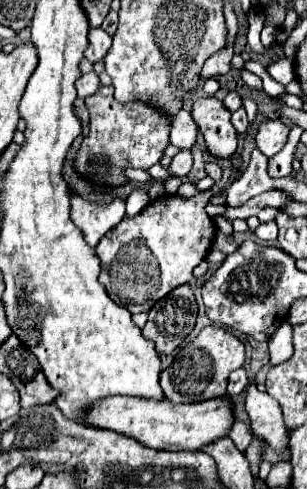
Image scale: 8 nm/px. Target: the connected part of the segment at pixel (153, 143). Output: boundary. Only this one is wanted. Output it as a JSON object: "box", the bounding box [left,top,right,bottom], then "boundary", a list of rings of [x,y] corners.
{"box":[75,86,169,186],"boundary":[[[101,86],[93,96],[85,100],[89,108],[89,136],[83,140],[75,170],[87,176],[95,184],[119,186],[125,184],[123,168],[141,168],[147,170],[157,164],[163,156],[163,150],[169,144],[169,118],[161,110],[153,110],[147,104],[119,104],[113,98],[113,86]]]}

